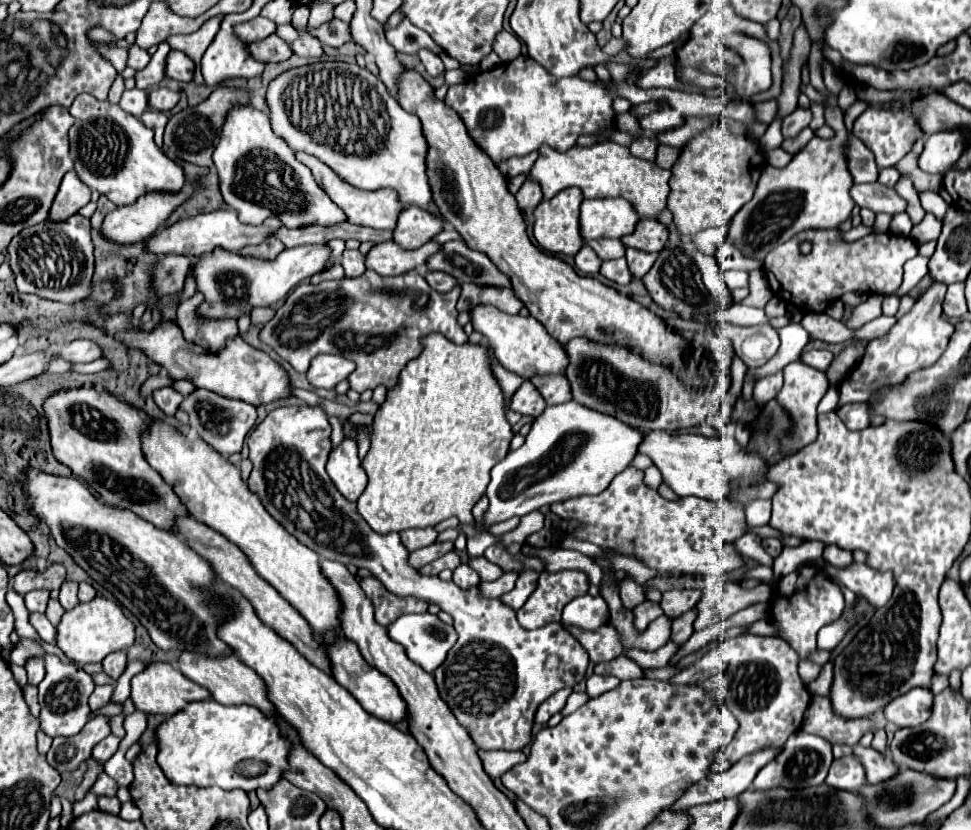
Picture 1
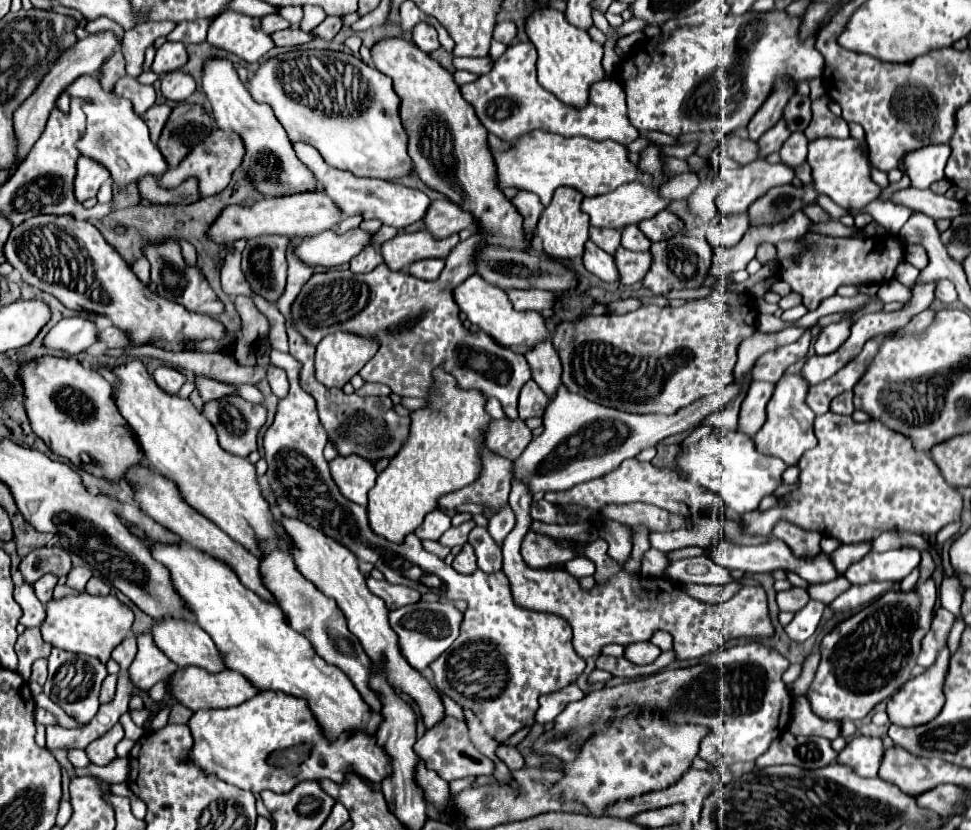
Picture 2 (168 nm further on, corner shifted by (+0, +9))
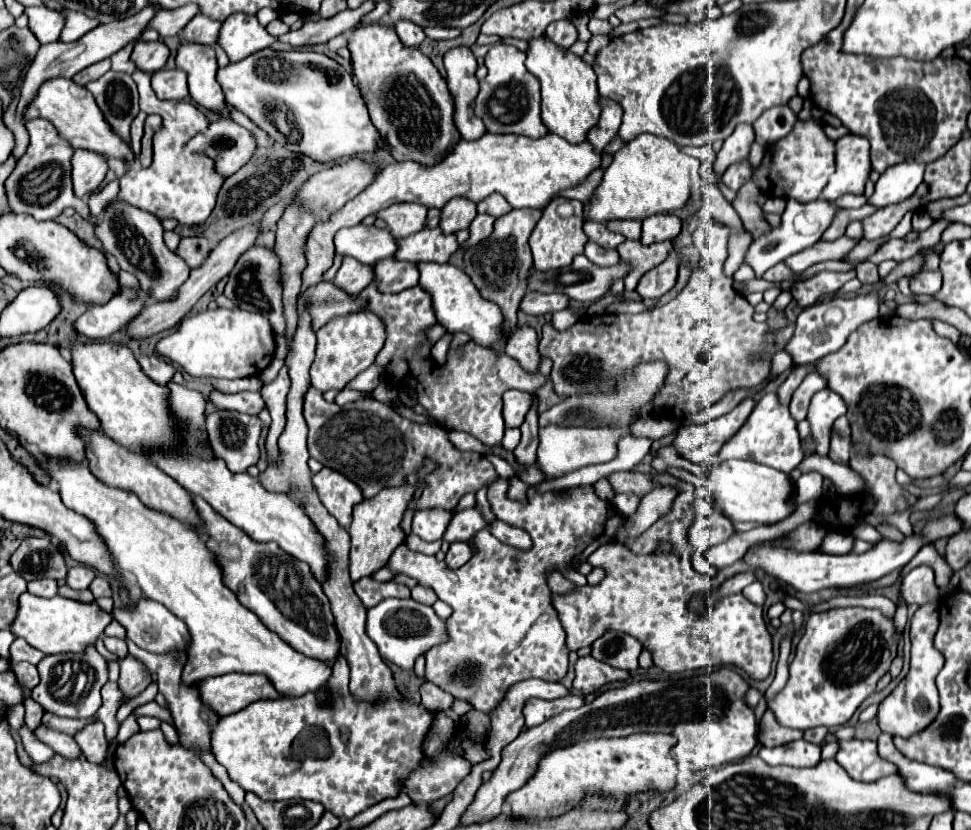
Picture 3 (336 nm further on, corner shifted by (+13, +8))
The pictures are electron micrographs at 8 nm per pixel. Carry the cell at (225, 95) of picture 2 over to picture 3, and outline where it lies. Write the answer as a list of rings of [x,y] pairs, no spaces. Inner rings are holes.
[[[182,42],[178,48],[176,66],[188,74],[190,96],[200,106],[216,112],[220,118],[230,118],[232,106],[224,100],[224,92],[218,86],[218,62],[212,46]]]

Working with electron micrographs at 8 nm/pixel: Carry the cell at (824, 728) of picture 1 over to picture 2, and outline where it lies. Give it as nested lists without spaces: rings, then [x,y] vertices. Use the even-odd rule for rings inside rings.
[[[805,695],[795,697],[791,709],[793,709],[793,713],[791,713],[791,721],[787,727],[787,731],[791,735],[819,735],[829,741],[839,737],[839,723],[829,723],[829,721],[817,719],[817,715],[813,715],[813,711],[809,711],[809,703],[807,703]]]

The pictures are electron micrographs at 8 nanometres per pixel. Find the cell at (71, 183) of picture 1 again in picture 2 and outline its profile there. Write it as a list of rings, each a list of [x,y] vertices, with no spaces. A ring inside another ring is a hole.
[[[79,157],[77,161],[77,179],[75,179],[75,195],[77,201],[87,201],[97,195],[99,187],[109,179],[109,171],[89,157]]]

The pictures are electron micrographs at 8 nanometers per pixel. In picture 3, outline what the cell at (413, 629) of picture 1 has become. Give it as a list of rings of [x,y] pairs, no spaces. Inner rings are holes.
[[[386,598],[378,606],[368,610],[368,624],[366,634],[376,642],[380,656],[402,670],[412,670],[418,656],[426,654],[436,644],[448,640],[446,620],[440,618],[432,606],[418,604],[414,600],[400,600],[400,598]]]

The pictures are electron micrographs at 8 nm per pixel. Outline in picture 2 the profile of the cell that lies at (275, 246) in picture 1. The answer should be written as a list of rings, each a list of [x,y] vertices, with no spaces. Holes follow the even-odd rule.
[[[261,235],[247,241],[243,251],[243,275],[251,291],[269,303],[277,303],[287,283],[287,237]]]

